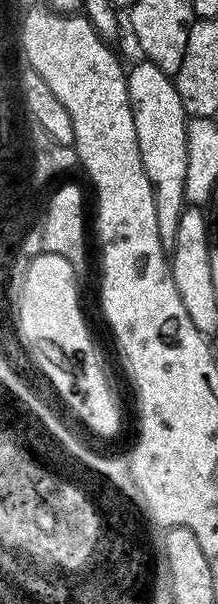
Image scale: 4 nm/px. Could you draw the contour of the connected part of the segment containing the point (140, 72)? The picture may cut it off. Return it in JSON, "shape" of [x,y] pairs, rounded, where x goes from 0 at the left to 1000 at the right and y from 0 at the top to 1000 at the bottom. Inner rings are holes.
{"shape":[[[642,98],[610,114],[583,116],[587,156],[596,177],[615,190],[615,224],[633,224],[633,257],[651,257],[651,276],[670,276],[670,296],[688,296],[688,310],[706,316],[706,349],[725,349],[725,389],[743,396],[743,409],[780,416],[798,409],[798,389],[817,389],[821,363],[853,344],[844,318],[853,316],[853,276],[862,275],[862,187],[835,177],[835,164],[817,164],[807,136],[729,111],[706,111],[670,98]]]}

